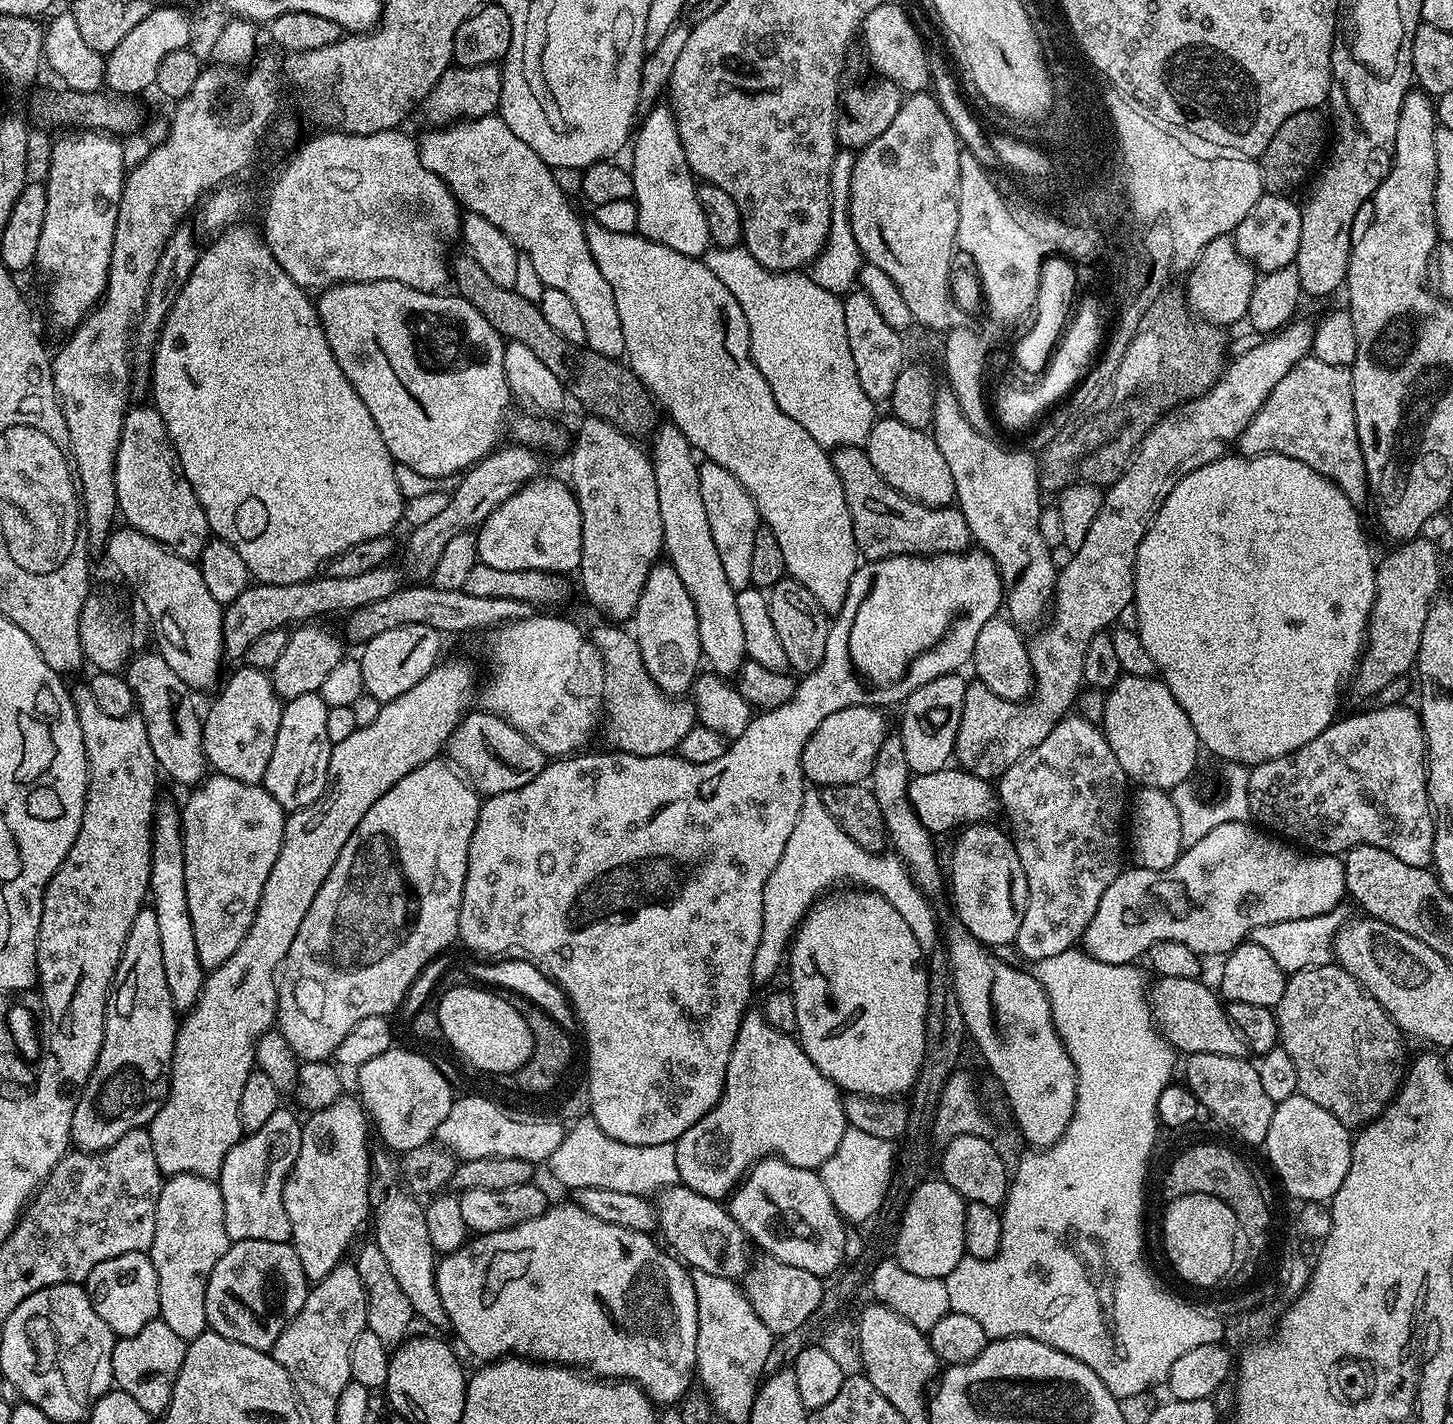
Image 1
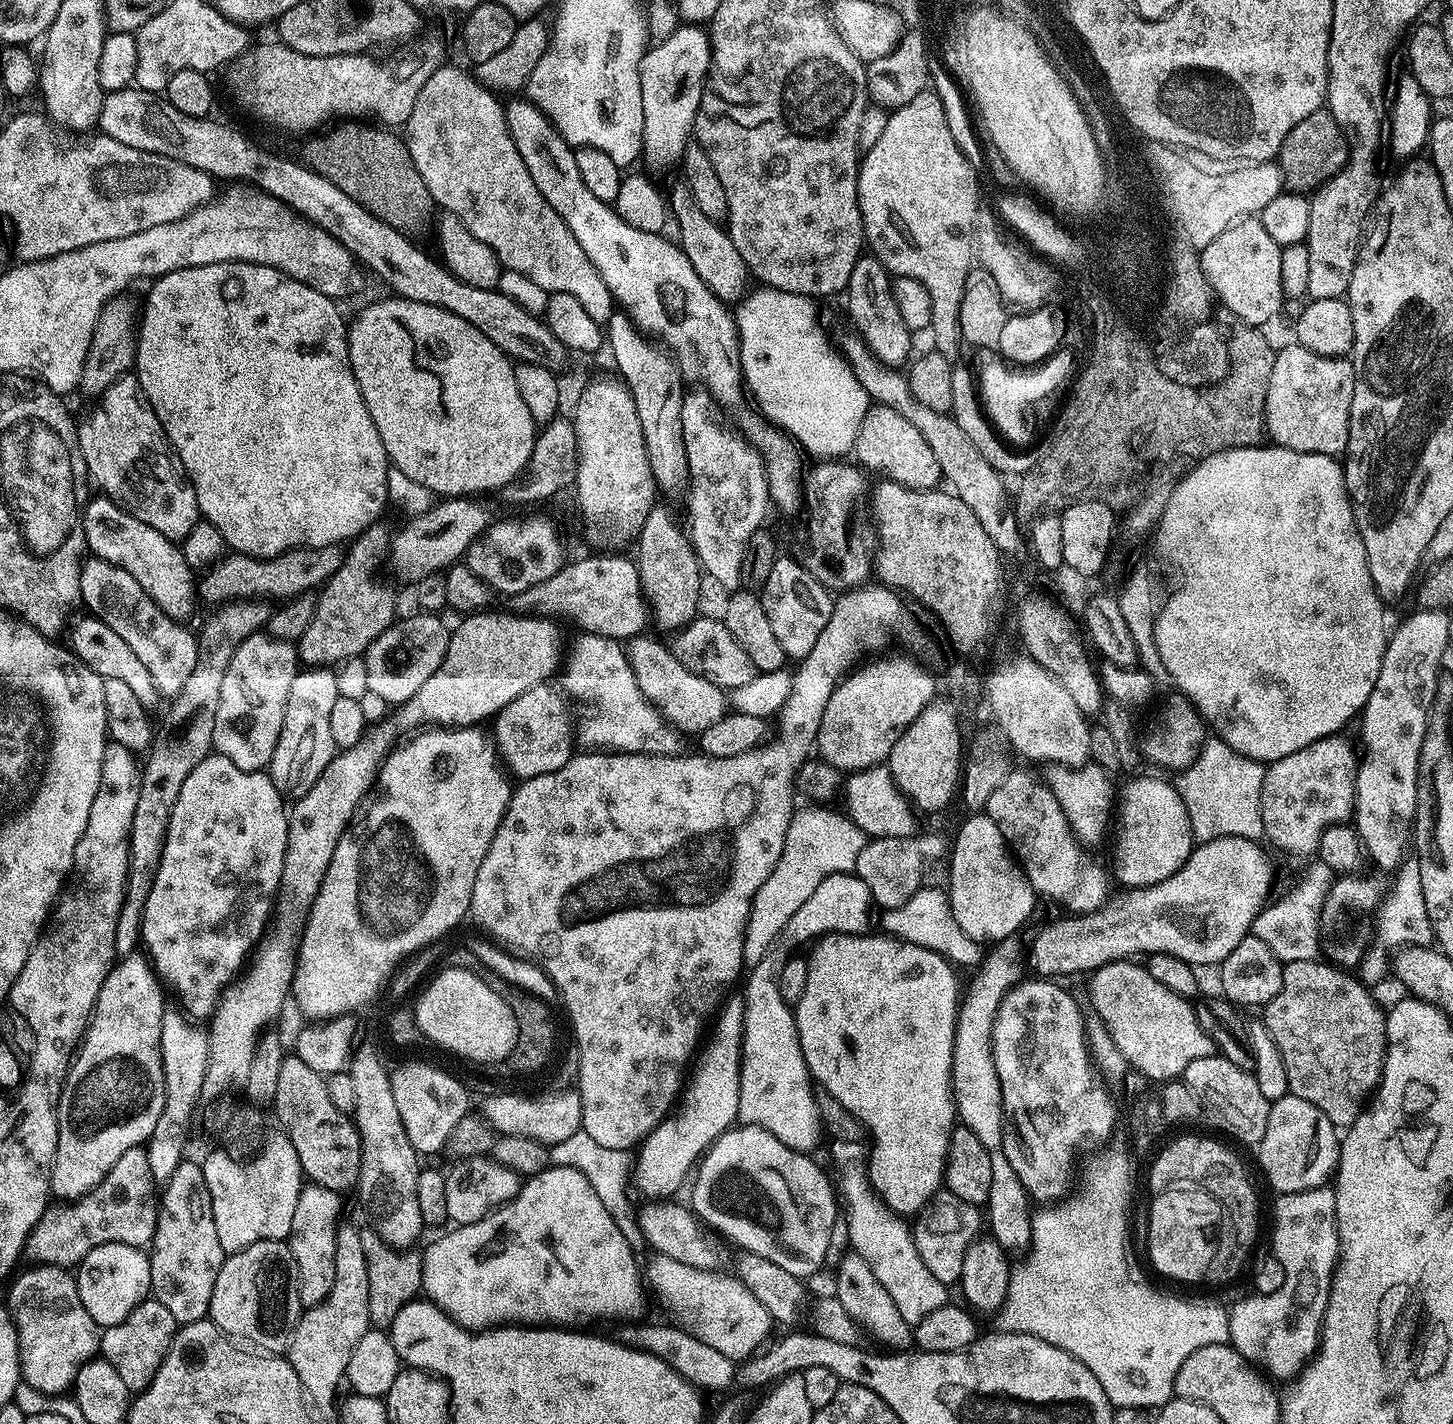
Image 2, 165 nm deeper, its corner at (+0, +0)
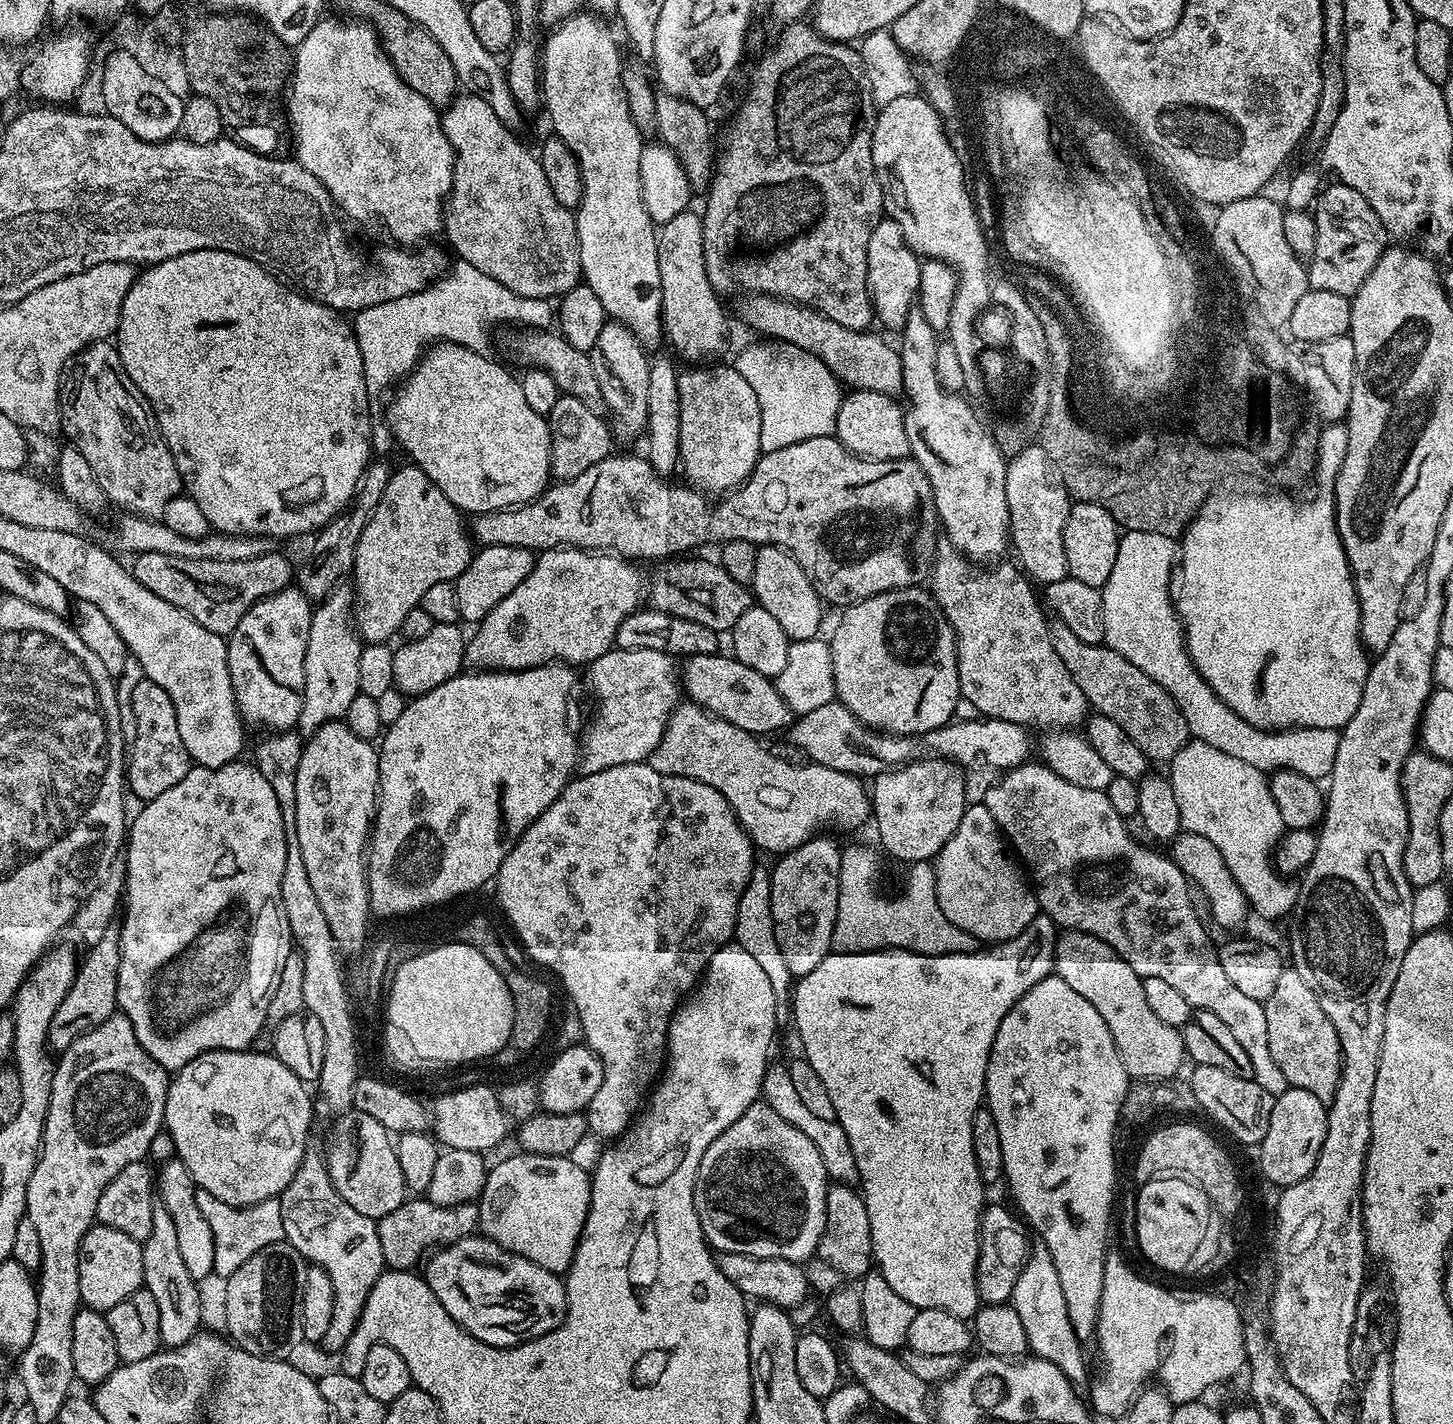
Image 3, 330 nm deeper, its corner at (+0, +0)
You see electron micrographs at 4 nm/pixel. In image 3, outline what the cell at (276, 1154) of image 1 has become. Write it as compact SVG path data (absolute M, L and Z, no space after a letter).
M197 1191L198 1210L210 1222L210 1230L214 1234L214 1266L213 1273L218 1277L227 1278L246 1262L246 1258L254 1258L258 1250L271 1244L279 1244L284 1240L282 1230L282 1210L279 1199L263 1200L257 1204L247 1204L244 1208L234 1206L214 1198L214 1194Z

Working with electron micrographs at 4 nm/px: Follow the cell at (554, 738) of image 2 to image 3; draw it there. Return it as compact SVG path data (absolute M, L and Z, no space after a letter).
M614 646L602 658L587 665L586 672L588 684L596 695L596 717L578 744L579 775L598 774L598 770L610 770L610 766L645 763L658 742L662 742L670 714L682 700L682 676L677 661L658 650L626 650Z

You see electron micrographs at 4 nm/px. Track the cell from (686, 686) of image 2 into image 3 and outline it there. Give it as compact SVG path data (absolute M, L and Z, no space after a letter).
M713 654L711 656L690 656L682 664L682 692L691 703L705 708L712 716L722 718L738 730L753 734L776 732L787 729L793 723L794 713L790 706L778 694L775 683L769 677L750 670L738 662L731 654Z

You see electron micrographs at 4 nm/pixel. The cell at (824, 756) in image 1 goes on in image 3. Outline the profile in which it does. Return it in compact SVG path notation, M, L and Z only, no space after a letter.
M927 587L895 588L874 594L843 609L830 635L836 699L864 723L865 728L890 732L894 736L919 736L938 730L954 717L960 699L956 631L944 616Z

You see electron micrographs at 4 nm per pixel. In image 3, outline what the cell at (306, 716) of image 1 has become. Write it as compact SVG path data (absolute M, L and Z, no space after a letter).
M337 586L326 599L315 605L310 622L310 642L306 646L306 682L299 731L316 732L332 720L343 720L350 702L360 693L358 658L362 641L354 627L354 592L351 587Z

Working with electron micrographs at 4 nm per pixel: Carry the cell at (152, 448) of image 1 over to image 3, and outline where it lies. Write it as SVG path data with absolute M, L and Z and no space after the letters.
M99 340L84 348L76 357L74 363L67 369L66 375L63 377L60 385L60 427L63 435L68 435L71 447L77 448L82 454L82 458L86 458L86 462L90 462L90 470L94 470L94 478L98 478L98 486L102 486L105 497L109 501L112 500L118 507L124 508L125 513L133 516L147 516L149 518L163 517L166 506L169 505L175 496L181 495L182 485L180 483L180 475L178 474L178 466L172 457L172 451L168 449L168 444L163 436L160 435L160 429L157 428L155 419L148 407L148 401L145 400L142 393L138 390L138 386L134 386L134 382L130 378L130 374L126 374L126 370L122 366L122 358L118 354L115 343L108 340Z

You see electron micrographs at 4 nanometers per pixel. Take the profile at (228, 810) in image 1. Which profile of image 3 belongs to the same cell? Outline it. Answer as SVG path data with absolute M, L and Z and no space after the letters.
M233 762L217 768L189 767L186 778L170 790L158 794L158 798L147 801L138 814L130 821L126 832L126 880L122 897L124 924L120 930L120 965L118 966L119 1011L134 1026L134 1034L146 1054L154 1058L163 1068L179 1070L194 1058L207 1052L242 1052L253 1047L264 1024L269 1023L268 998L276 986L278 967L282 960L282 934L278 917L281 915L280 887L282 870L286 870L286 830L282 826L282 810L278 810L278 798L274 798L274 786L262 778L255 763Z

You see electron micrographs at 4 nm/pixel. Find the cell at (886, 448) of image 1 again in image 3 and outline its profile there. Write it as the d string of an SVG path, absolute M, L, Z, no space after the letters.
M852 390L841 399L834 435L853 456L865 460L903 460L910 453L910 438L906 438L904 414L905 409L899 399L881 392Z

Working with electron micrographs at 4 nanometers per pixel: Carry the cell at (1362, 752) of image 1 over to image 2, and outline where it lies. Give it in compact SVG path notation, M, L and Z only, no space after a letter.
M1340 734L1327 736L1267 765L1262 782L1265 841L1292 856L1308 858L1319 849L1320 838L1329 825L1343 824L1353 815L1358 752L1344 738Z

